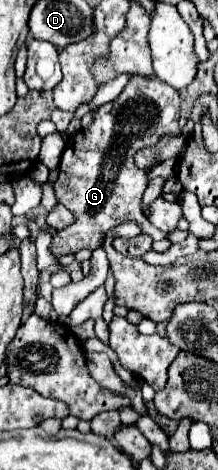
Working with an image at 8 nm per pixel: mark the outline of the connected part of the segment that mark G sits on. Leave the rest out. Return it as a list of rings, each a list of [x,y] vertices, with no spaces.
[[[132,76],[130,84],[114,102],[100,106],[94,124],[68,140],[54,188],[58,202],[74,214],[74,222],[64,230],[54,232],[54,240],[50,244],[54,258],[76,254],[82,248],[100,248],[106,232],[124,222],[136,222],[142,232],[154,240],[168,238],[166,232],[152,226],[144,216],[140,200],[148,182],[144,178],[144,170],[134,166],[134,154],[144,146],[152,146],[152,142],[164,134],[180,134],[178,112],[180,96],[172,86],[158,78]]]

